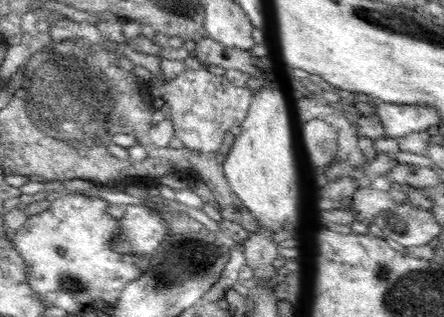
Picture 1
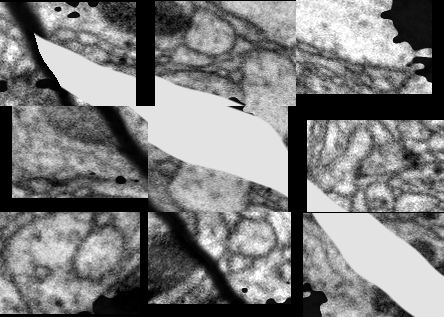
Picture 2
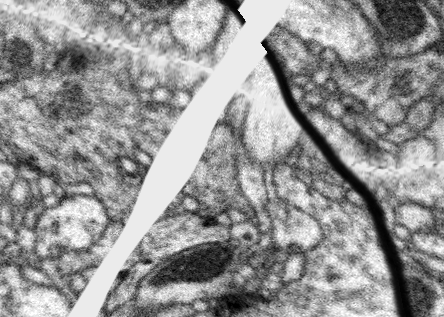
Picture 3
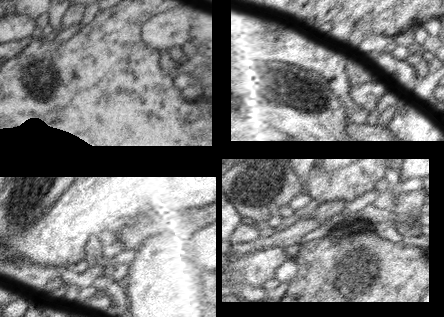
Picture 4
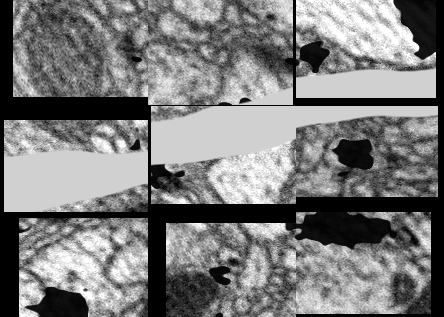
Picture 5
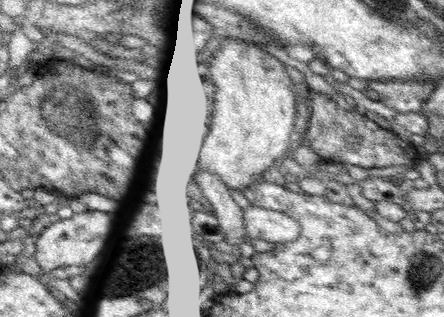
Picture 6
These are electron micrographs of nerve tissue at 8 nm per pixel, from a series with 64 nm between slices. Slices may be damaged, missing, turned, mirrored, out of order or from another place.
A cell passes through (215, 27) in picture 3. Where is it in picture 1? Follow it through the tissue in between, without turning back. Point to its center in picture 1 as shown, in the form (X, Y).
(223, 19)

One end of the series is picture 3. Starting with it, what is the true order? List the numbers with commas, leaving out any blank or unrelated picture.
3, 4, 6, 2, 5, 1

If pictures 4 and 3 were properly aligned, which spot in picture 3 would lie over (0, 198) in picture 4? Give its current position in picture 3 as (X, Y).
(425, 8)

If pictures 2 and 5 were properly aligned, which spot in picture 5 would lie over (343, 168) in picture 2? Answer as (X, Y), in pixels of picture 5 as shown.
(326, 175)

